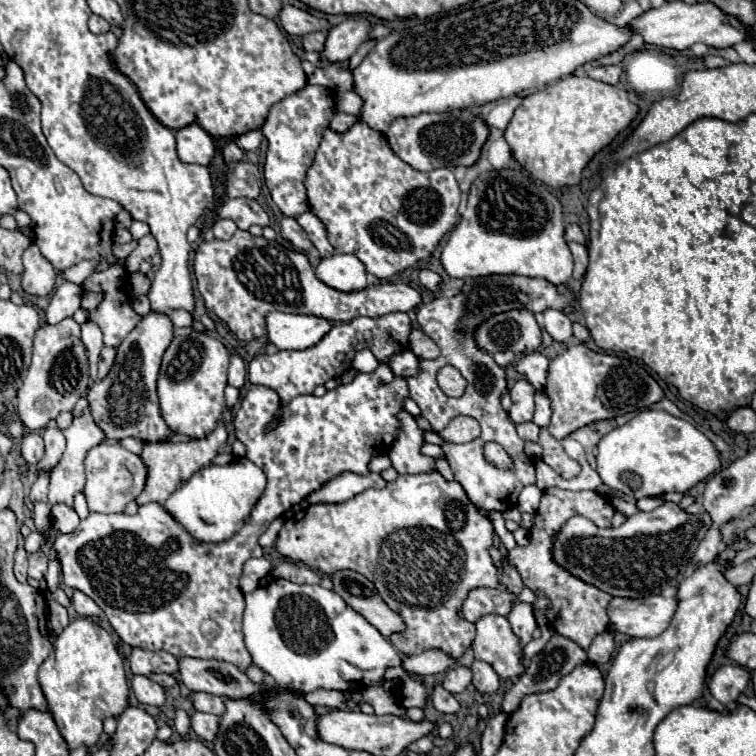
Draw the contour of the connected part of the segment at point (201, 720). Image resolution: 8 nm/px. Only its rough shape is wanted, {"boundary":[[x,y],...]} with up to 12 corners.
{"boundary":[[194,713],[192,729],[204,741],[218,735],[220,717]]}

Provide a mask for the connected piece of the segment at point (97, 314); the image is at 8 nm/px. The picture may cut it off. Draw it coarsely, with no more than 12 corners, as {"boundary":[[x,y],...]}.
{"boundary":[[122,267],[82,283],[82,307],[118,347],[142,319],[130,307]]}

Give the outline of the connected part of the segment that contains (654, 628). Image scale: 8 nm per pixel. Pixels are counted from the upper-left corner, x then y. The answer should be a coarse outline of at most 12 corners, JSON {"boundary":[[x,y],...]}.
{"boundary":[[614,597],[610,627],[630,637],[660,635],[676,597]]}

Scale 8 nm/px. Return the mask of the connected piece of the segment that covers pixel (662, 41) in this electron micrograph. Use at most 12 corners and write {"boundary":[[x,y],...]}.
{"boundary":[[670,1],[630,27],[650,45],[732,47],[740,19],[714,3]]}

